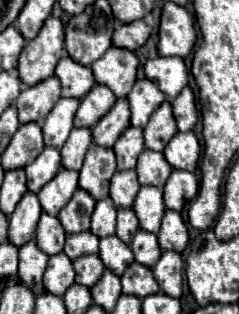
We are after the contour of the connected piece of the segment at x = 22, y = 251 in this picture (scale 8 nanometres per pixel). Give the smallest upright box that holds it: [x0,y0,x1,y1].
[19,242,49,288]

